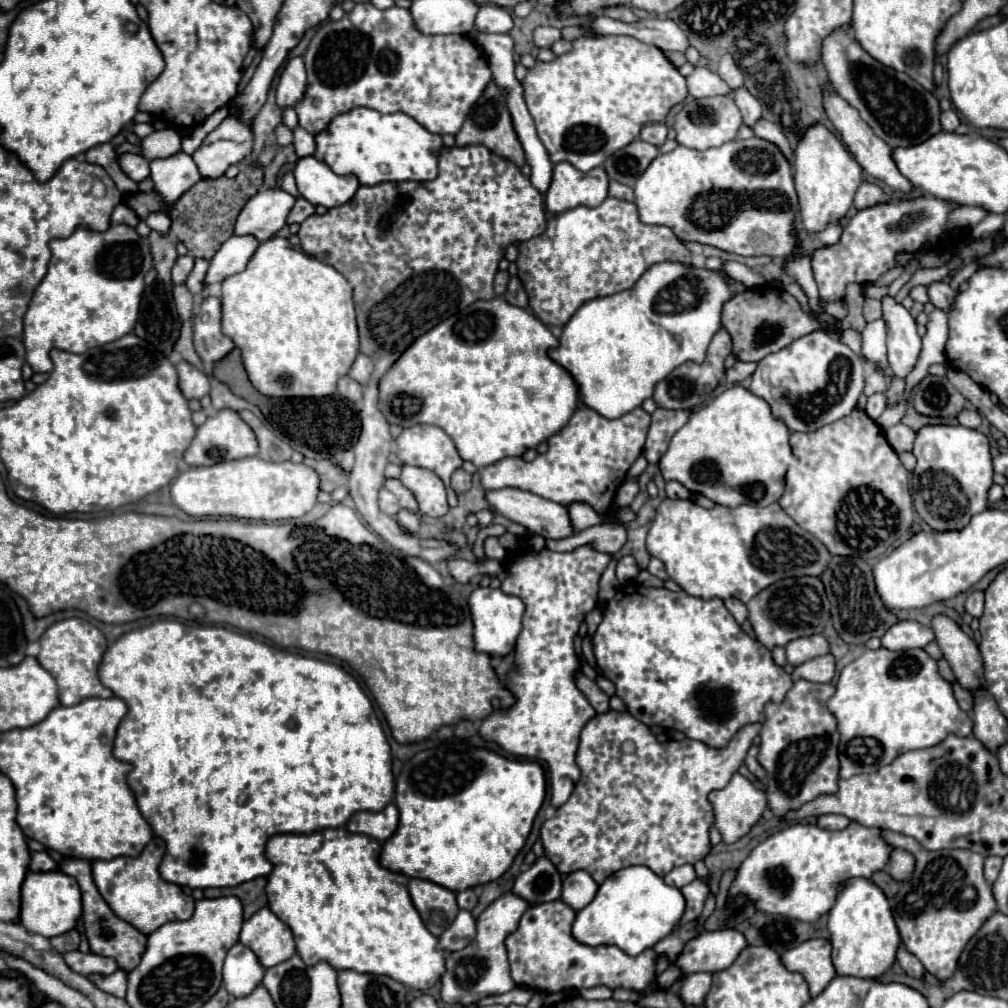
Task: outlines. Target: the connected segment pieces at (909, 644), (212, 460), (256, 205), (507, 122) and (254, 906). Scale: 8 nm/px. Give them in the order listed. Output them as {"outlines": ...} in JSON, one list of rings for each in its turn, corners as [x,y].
{"outlines":[[[[902,619],[888,633],[882,637],[882,647],[890,651],[902,651],[902,649],[914,649],[914,647],[924,647],[926,643],[934,641],[934,633],[930,627],[918,623],[918,621],[908,621]]],[[[222,409],[216,417],[208,417],[206,423],[198,427],[196,437],[192,439],[190,447],[184,453],[184,461],[192,467],[200,467],[200,465],[216,465],[220,461],[230,461],[240,457],[252,457],[256,453],[258,453],[258,445],[252,429],[240,419],[236,411]]],[[[282,187],[258,191],[242,209],[236,221],[236,235],[256,235],[258,241],[274,237],[284,225],[296,197]]],[[[490,83],[486,87],[486,91],[482,93],[482,97],[476,101],[476,105],[470,109],[462,129],[456,133],[456,145],[458,147],[466,147],[466,145],[484,145],[488,147],[494,155],[502,157],[502,159],[508,159],[512,161],[516,167],[524,167],[526,159],[524,159],[524,151],[522,151],[522,145],[516,137],[516,131],[512,127],[512,119],[510,119],[510,113],[508,113],[508,107],[506,107],[506,97],[504,93],[494,85]]],[[[258,877],[258,879],[252,879],[248,883],[228,887],[228,889],[204,889],[204,895],[206,897],[224,897],[224,895],[238,897],[242,901],[242,905],[244,905],[244,919],[248,919],[258,909],[268,905],[264,887],[266,887],[266,877]]]]}

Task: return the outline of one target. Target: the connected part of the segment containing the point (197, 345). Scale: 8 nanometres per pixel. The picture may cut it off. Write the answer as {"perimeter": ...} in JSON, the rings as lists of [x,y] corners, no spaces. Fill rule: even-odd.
{"perimeter":[[[216,297],[204,299],[200,311],[194,315],[194,349],[208,365],[222,361],[234,349],[232,339],[220,331],[220,319],[220,299]]]}

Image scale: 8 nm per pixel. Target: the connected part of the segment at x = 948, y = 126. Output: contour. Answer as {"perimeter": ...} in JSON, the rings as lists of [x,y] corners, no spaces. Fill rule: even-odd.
{"perimeter":[[[954,109],[944,111],[944,113],[940,115],[940,121],[942,121],[942,129],[944,129],[944,131],[954,131],[954,129],[960,125],[960,119],[958,119],[958,115],[956,115]]]}

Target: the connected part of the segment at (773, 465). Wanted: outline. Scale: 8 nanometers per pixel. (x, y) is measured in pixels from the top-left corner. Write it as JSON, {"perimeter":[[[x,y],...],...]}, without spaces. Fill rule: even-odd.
{"perimeter":[[[734,385],[690,413],[690,419],[674,433],[668,451],[662,455],[660,469],[666,481],[670,479],[680,481],[688,491],[706,495],[714,503],[726,507],[738,505],[768,507],[770,503],[782,497],[786,471],[794,463],[788,437],[790,437],[788,427],[784,425],[784,421],[772,415],[770,405],[762,397],[756,397],[742,385]],[[754,483],[762,485],[764,489],[754,489]]]}

